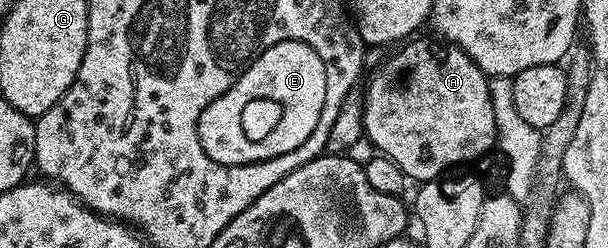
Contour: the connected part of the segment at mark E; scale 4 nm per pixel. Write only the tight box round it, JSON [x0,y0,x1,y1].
[198,44,330,168]

